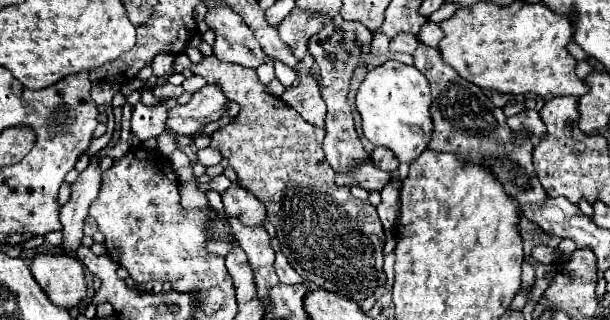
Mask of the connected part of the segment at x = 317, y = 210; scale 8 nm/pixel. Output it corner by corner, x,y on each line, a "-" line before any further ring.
210,55
204,57
194,71
202,75
206,83
220,85
230,101
240,103
242,107
240,115
232,123
218,129
212,135
210,145
218,149
222,157
230,163
230,167
236,171
240,187
248,189
248,193
252,193
266,205
268,221
276,227
282,253
288,257
294,271
302,275
306,283
312,283
320,289
338,293
354,301
364,301
370,295
374,295
378,289
382,289
386,283
386,273
382,269
384,243
386,243
384,227
380,223
376,207
370,201
352,197
348,187
338,187
334,183
332,179
334,171
332,169
326,171
328,161
324,159
324,149
322,149
322,139
326,131
316,125
310,125
294,109
286,107
278,97
266,93
266,87
258,81
254,69
240,67
236,63
226,63
216,59
216,55

